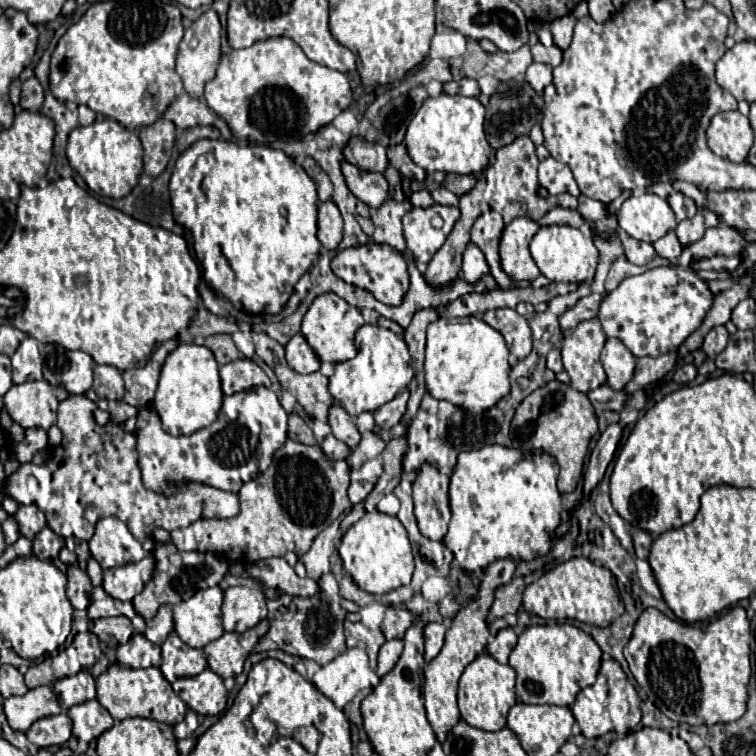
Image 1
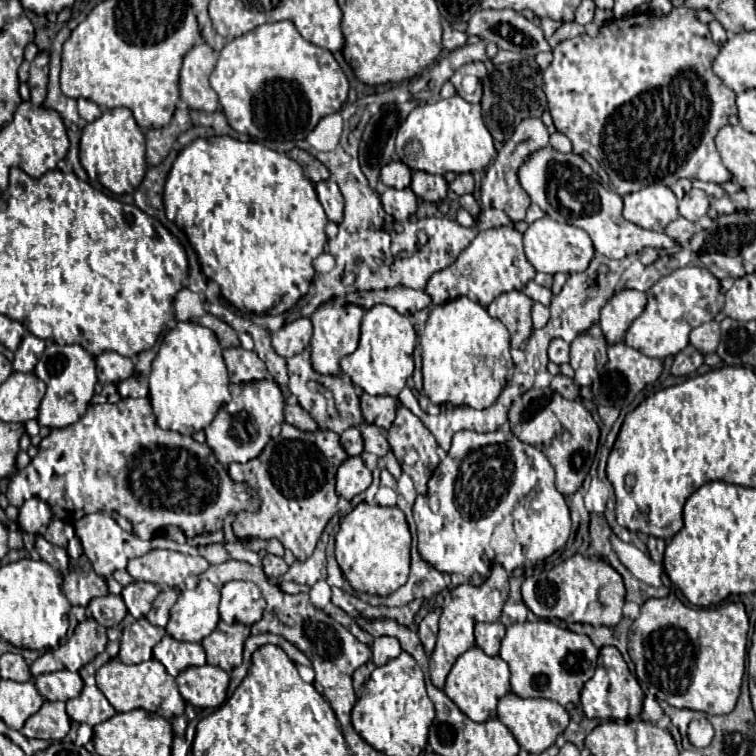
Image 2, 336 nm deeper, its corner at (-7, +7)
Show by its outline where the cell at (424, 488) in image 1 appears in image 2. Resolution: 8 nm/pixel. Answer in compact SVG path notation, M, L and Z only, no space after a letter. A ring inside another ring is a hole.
M398 403L396 419L388 429L388 443L392 447L392 453L396 455L398 463L402 465L402 471L408 473L416 485L418 493L426 493L426 481L438 465L438 443L434 441L434 435L424 427L424 423L404 405ZM408 449L414 449L418 453L418 461L414 465L404 463L404 455Z

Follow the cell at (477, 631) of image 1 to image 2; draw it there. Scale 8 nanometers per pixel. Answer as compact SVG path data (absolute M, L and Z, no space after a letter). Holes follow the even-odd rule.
M498 563L492 567L490 577L482 585L478 585L478 587L476 585L458 585L450 591L450 599L446 601L442 615L440 615L440 631L438 631L436 649L430 655L430 679L438 689L444 687L444 681L446 681L454 661L464 651L474 647L474 633L472 633L474 623L498 621L506 599L508 599L508 573Z

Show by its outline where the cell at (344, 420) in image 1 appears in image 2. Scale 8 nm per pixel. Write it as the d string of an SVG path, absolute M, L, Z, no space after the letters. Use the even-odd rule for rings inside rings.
M364 425L362 437L364 437L364 449L368 453L384 457L390 451L390 445L388 445L386 437L382 435L382 431L376 425Z

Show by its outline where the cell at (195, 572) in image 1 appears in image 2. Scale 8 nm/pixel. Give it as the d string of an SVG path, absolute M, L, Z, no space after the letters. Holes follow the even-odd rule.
M130 583L124 587L122 591L122 599L128 607L128 613L134 615L134 619L138 617L144 617L150 607L152 607L152 601L154 597L160 593L160 587L154 585L154 583Z

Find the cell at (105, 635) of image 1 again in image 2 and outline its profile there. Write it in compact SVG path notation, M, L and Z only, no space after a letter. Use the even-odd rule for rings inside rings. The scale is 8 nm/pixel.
M104 595L104 597L94 597L90 603L88 603L88 609L92 613L92 617L104 625L104 627L114 627L118 625L124 615L128 613L126 611L126 605L122 601L120 595Z

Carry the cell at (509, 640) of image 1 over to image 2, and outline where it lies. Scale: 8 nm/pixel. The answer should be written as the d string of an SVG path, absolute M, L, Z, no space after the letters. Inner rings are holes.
M496 621L496 623L476 623L474 625L474 639L476 645L486 653L486 655L498 655L500 649L500 641L506 633L506 627Z

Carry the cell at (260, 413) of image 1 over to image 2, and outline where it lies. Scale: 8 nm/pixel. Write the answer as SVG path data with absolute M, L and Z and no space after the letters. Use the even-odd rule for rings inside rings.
M262 379L262 381L230 385L230 393L232 401L224 405L218 411L216 419L204 429L206 443L210 445L218 461L224 465L246 463L258 457L266 441L270 441L270 437L276 437L280 433L280 425L284 421L284 397L274 381Z

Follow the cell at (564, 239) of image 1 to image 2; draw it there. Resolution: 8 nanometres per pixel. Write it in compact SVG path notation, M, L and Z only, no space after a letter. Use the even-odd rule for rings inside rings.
M546 215L534 221L532 225L528 225L528 229L524 231L524 251L526 251L526 259L534 265L536 271L550 273L550 275L582 273L594 257L594 247L586 231L566 223L558 223Z

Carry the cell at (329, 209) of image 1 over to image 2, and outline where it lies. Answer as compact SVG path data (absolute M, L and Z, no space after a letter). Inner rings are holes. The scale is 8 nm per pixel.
M332 179L320 181L320 183L316 183L316 193L318 193L318 199L320 199L328 219L334 223L340 223L344 217L344 199L342 199L338 185Z

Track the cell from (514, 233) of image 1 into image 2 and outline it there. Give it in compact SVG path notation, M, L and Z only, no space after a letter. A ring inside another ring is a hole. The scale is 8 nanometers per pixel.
M498 227L498 229L480 231L452 265L432 273L424 291L430 295L432 307L456 299L460 295L480 303L482 307L488 307L500 293L514 289L522 291L526 283L534 279L534 275L536 269L528 263L522 249L522 233L510 227Z

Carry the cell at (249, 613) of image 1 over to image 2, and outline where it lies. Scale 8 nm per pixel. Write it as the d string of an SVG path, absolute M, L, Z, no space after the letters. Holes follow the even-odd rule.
M228 581L222 587L220 599L220 619L228 625L242 623L254 625L262 619L266 601L262 601L260 589L250 581Z

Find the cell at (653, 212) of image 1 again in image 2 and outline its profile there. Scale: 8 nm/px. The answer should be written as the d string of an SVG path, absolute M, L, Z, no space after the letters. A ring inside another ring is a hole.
M662 183L648 185L624 197L624 217L650 231L664 231L666 225L678 219L676 195Z

